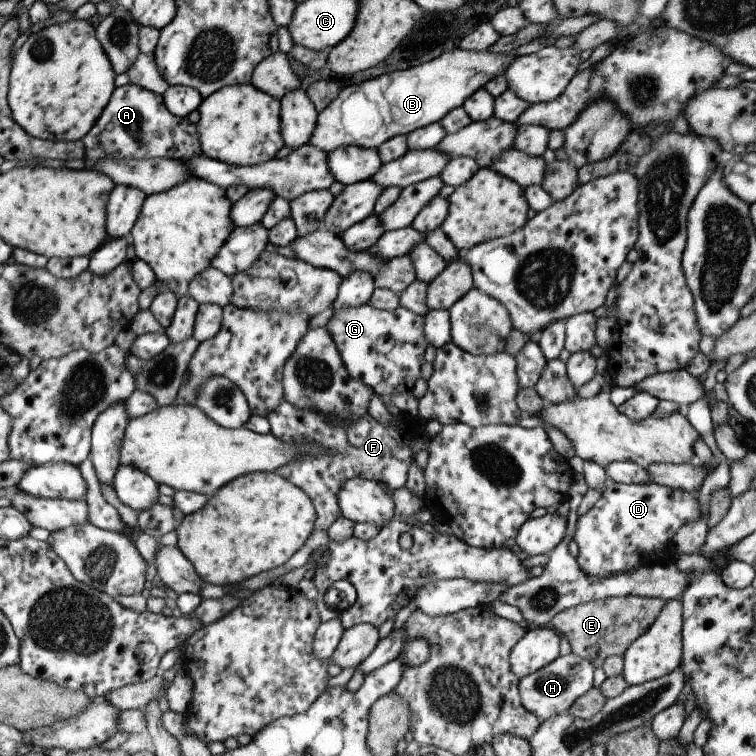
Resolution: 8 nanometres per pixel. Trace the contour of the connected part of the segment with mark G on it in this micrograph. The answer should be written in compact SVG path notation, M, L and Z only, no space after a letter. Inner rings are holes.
M369 304L357 308L333 311L331 320L325 326L329 331L343 366L350 377L361 381L380 397L411 392L413 383L420 377L420 366L425 362L424 352L428 342L423 332L424 318L405 307L395 310L377 310ZM379 336L393 339L392 349L385 354L373 350Z

